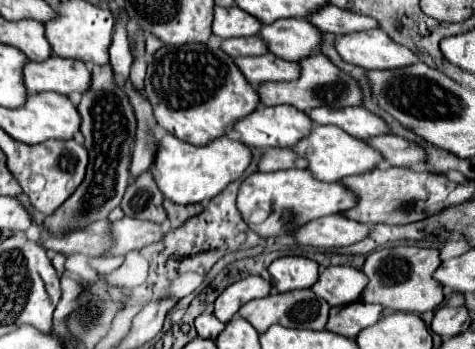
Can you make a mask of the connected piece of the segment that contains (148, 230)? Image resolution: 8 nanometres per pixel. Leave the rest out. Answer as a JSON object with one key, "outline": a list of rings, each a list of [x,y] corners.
{"outline":[[[124,217],[112,223],[112,233],[114,247],[110,249],[110,255],[126,255],[130,251],[140,251],[142,247],[158,243],[164,237],[162,225],[134,217]]]}

